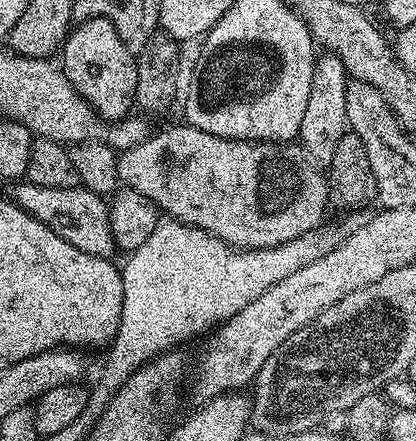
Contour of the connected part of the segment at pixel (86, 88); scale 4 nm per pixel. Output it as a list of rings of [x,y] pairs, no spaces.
[[[90,17],[87,21],[78,21],[60,46],[62,74],[101,115],[103,121],[118,121],[135,108],[138,62],[126,45],[129,44],[119,35],[111,21],[103,17]]]

